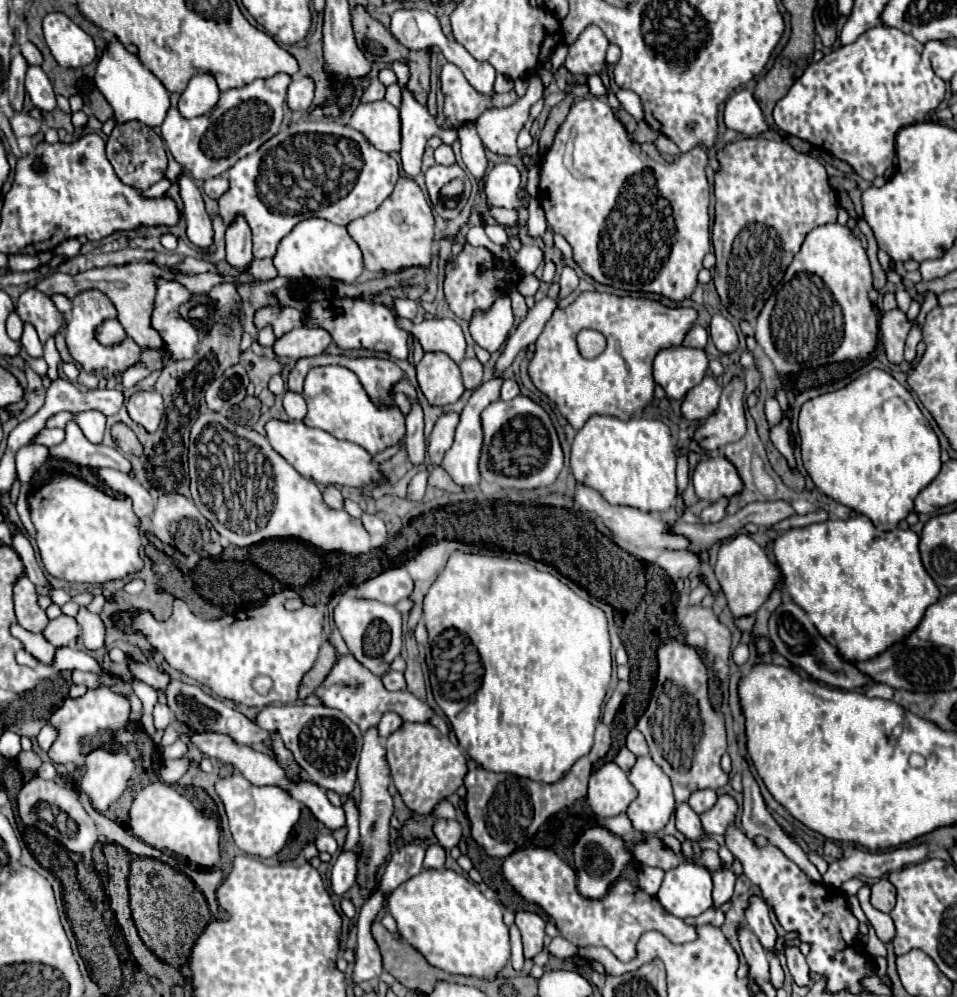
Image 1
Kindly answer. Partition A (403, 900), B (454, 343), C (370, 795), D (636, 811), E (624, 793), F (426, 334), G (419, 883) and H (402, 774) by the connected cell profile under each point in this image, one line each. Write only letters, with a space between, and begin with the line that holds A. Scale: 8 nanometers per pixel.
A G
B F
C
D
E
H

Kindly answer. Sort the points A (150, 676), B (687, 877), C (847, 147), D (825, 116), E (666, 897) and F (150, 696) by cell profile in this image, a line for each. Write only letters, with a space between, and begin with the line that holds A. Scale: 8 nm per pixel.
A
B E
C D
F

